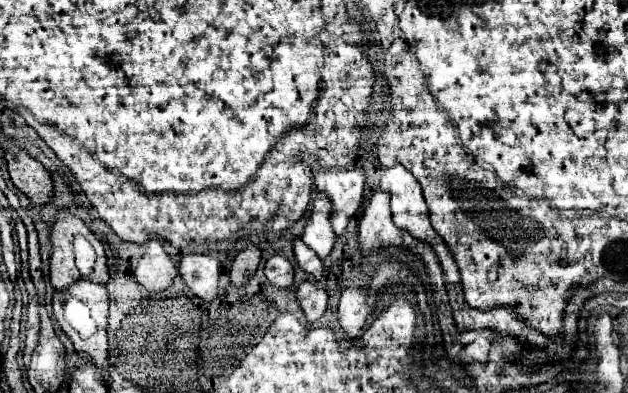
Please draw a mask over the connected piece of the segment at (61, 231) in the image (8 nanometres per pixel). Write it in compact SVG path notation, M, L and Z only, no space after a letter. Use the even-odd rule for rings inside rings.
M58 210L58 220L52 224L52 256L50 256L50 282L58 292L68 290L74 280L80 280L80 272L74 264L74 238L76 236L84 236L98 254L92 282L106 284L110 278L102 242L86 228L82 220L74 218L66 210Z

